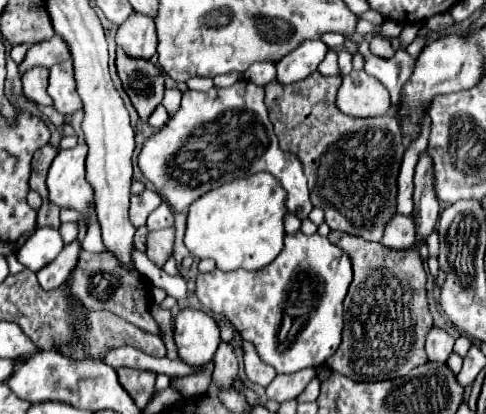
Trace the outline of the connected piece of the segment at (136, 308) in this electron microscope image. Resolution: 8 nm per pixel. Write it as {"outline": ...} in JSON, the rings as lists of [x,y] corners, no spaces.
{"outline":[[[83,251],[73,271],[71,281],[71,295],[79,297],[83,305],[91,311],[111,311],[125,319],[127,323],[159,335],[159,327],[149,313],[151,299],[149,299],[149,283],[137,271],[125,271],[111,253],[87,253]]]}

